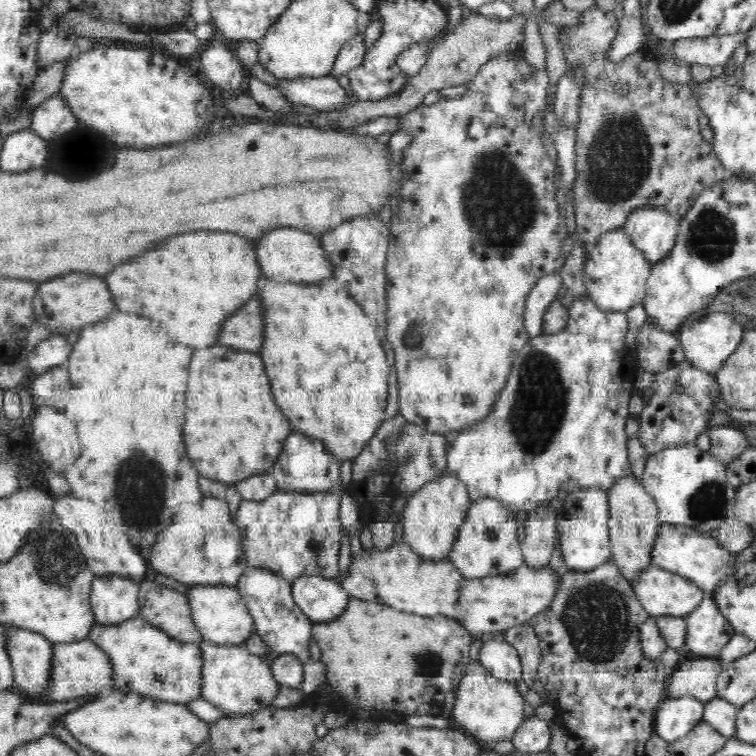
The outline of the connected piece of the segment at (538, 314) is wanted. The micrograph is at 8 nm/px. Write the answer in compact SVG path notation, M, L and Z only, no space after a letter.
M560 271L546 273L528 293L523 316L530 339L543 334L544 314L548 312L551 303L557 300L562 283Z

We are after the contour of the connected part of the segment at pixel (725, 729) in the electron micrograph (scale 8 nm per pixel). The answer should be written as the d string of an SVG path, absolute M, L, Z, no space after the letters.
M716 697L705 703L703 720L729 740L735 735L738 711L739 707Z

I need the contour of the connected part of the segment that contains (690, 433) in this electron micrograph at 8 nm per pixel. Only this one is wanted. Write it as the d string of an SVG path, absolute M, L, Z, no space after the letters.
M684 360L672 369L654 373L653 376L654 382L649 387L651 397L637 418L638 440L642 447L650 456L682 444L696 445L698 436L710 429L708 418L718 410L714 403L716 398L720 398L715 375L700 371Z

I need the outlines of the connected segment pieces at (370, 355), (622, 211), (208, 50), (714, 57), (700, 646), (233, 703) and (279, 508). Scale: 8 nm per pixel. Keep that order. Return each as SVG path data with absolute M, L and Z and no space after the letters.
M266 277L260 281L260 292L255 292L265 302L265 310L268 308L268 340L264 340L264 348L259 350L259 355L264 356L264 364L268 364L268 378L272 384L272 394L276 398L278 408L282 414L290 420L293 433L304 435L320 443L329 456L335 458L335 462L342 464L344 460L358 458L360 452L367 447L367 444L376 436L379 426L384 422L386 416L386 405L388 396L389 366L386 362L386 352L382 350L378 342L378 334L372 326L372 320L364 314L364 310L354 301L351 294L342 286L337 278L328 282L316 283L312 286L295 286L292 283L277 283Z
M591 6L588 9L584 9L584 18L582 18L582 24L568 30L568 38L562 38L564 40L564 52L566 52L566 58L568 58L568 68L574 66L574 64L580 64L586 68L586 84L584 84L584 90L581 90L579 86L579 123L576 128L576 158L575 169L577 177L573 182L573 206L575 210L575 223L576 232L579 235L579 239L584 242L584 248L591 250L599 242L600 238L607 232L618 230L622 228L624 222L628 218L628 215L632 211L639 208L646 207L661 207L671 215L680 215L683 217L690 208L692 203L695 202L695 198L705 189L711 187L713 184L719 183L726 179L727 172L724 170L724 165L720 162L720 159L714 152L714 147L711 142L703 139L700 134L700 126L698 125L698 116L700 116L700 104L693 95L693 89L689 85L678 84L670 82L665 78L662 78L658 73L658 67L654 56L650 56L650 53L640 51L633 52L624 57L624 60L612 61L608 59L608 50L611 48L611 44L615 40L615 36L618 34L619 24L616 22L616 16L610 14L610 12L602 12L598 10L596 6Z
M223 39L206 44L200 54L202 74L221 91L244 93L247 88L248 73L239 60L232 55L230 43Z
M747 32L733 35L709 36L704 39L684 39L674 42L672 52L680 64L702 64L725 67L733 52L746 44Z
M709 595L684 617L687 621L686 646L697 657L718 656L721 648L737 633L719 611L714 597Z
M202 641L203 682L201 697L222 710L236 715L253 714L270 707L279 692L279 682L262 657L252 654L243 644L217 645Z
M277 490L261 501L244 499L233 520L241 532L244 560L250 568L271 570L290 582L304 576L335 579L339 575L340 491L300 493Z

